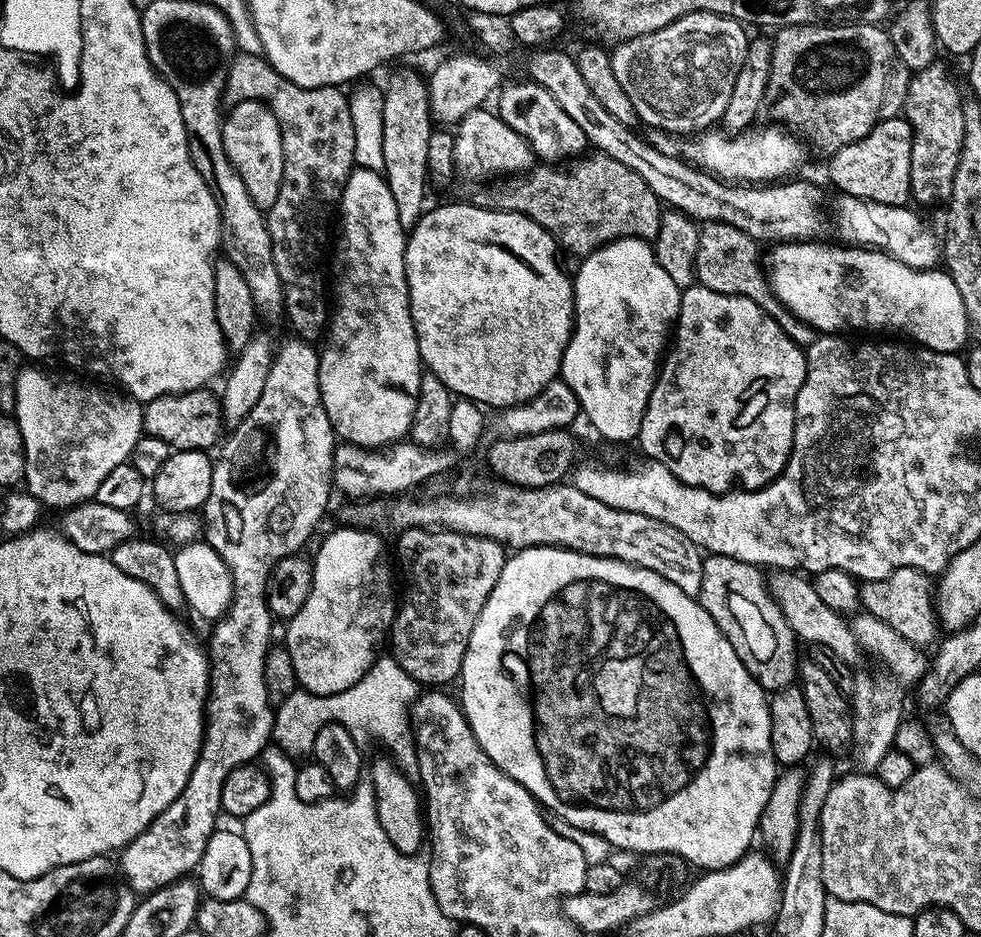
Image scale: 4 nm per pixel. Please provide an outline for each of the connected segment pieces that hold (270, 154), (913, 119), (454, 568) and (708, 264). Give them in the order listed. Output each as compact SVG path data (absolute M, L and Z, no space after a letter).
M243 100L231 105L223 117L224 129L222 142L226 146L226 154L238 172L250 198L259 208L272 208L278 202L278 190L282 190L282 174L284 173L284 151L282 150L282 134L280 124L274 114L260 100Z
M933 62L917 71L904 96L903 119L912 128L911 199L920 204L943 205L954 190L954 170L962 154L964 137L964 103L960 88L952 81L948 68Z
M408 527L399 533L400 541L394 548L394 556L400 559L404 571L404 584L412 595L412 604L399 609L390 629L390 655L414 678L420 686L448 686L457 679L468 645L472 643L474 626L480 621L482 606L488 604L490 590L496 588L498 574L504 572L509 553L505 545L482 536L471 536L466 532L452 532L448 528Z
M726 222L704 224L698 238L698 258L696 259L696 279L703 288L714 290L718 294L730 294L750 298L764 311L799 348L808 349L818 335L815 328L802 322L791 312L777 296L772 293L768 285L765 265L762 263L761 245L750 234L738 230L738 226L730 226Z

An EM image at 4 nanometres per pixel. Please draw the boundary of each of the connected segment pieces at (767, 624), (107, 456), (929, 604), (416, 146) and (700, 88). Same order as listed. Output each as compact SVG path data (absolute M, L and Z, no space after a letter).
M722 554L705 555L698 603L710 614L718 630L722 630L730 646L734 646L734 654L742 658L742 666L750 670L765 693L771 694L793 687L798 676L798 641L766 583L766 576L764 580L760 572L763 571L757 565L738 558Z
M21 367L16 379L16 407L14 417L21 428L22 442L25 444L25 470L23 483L26 491L41 505L57 510L72 508L75 504L95 497L102 478L114 470L114 466L129 463L134 446L144 432L144 410L141 401L133 400L119 391L107 392L96 384L83 384L68 376L51 376L43 372L43 367Z
M899 568L886 578L863 581L860 584L860 604L867 615L886 622L890 630L898 630L898 634L902 634L902 638L911 644L932 646L941 635L933 577L917 568Z
M404 68L396 72L388 80L388 89L383 89L384 109L382 110L382 155L384 169L382 175L390 186L390 194L394 194L394 206L398 206L398 222L402 222L405 230L411 230L426 211L430 177L428 175L428 156L430 147L430 134L434 130L434 117L432 107L428 104L428 86L425 77Z
M691 12L678 22L670 22L654 34L639 36L633 40L623 40L611 49L610 55L614 74L622 82L622 90L634 102L634 110L645 125L661 128L664 132L692 132L699 134L711 129L715 122L723 121L726 102L734 91L734 78L742 70L742 62L748 53L749 33L744 33L745 25L730 16L719 16L709 12Z

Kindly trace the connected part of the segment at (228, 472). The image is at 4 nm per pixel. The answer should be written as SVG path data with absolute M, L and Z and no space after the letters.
M291 338L284 345L277 347L274 352L274 359L271 366L268 367L268 377L266 378L266 387L262 390L262 398L258 398L258 402L254 402L254 410L250 410L250 414L241 424L235 425L231 429L232 433L219 445L218 453L212 466L212 481L210 482L210 498L204 503L202 509L203 535L206 542L217 552L222 558L222 562L226 562L226 566L232 575L232 604L228 607L227 612L211 625L212 637L209 638L208 644L206 640L206 651L208 653L208 664L210 673L208 676L208 703L204 706L204 741L200 747L200 757L194 766L194 770L190 774L190 778L186 782L186 786L182 790L182 798L174 798L174 806L170 806L170 810L166 810L166 814L162 814L162 818L158 818L158 822L154 822L154 826L150 826L152 830L142 830L142 834L138 834L138 838L134 838L118 856L118 867L124 877L124 883L131 886L132 891L137 894L147 894L157 892L159 888L165 888L168 884L174 884L178 880L185 879L189 874L195 873L199 864L202 862L203 851L206 849L207 840L213 831L218 828L216 819L221 819L222 809L220 799L222 798L222 782L226 782L226 774L230 774L230 770L234 770L238 766L255 761L269 747L272 740L272 717L274 715L274 705L272 699L268 696L266 690L266 654L272 640L272 623L274 617L272 611L268 609L268 576L272 572L273 566L287 556L295 556L301 551L300 548L312 535L316 532L316 527L320 524L320 519L324 516L324 511L328 508L328 495L333 495L334 488L332 485L332 459L336 453L336 445L338 437L330 418L326 414L326 410L322 406L322 398L320 397L320 383L318 382L318 370L320 369L320 352L317 351L309 341L299 338Z

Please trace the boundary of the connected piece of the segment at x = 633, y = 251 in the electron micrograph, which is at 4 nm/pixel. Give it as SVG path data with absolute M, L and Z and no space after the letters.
M626 238L625 240L611 240L608 244L595 248L588 256L579 261L580 269L572 280L572 337L564 351L562 366L560 367L560 376L574 390L574 394L580 403L580 410L583 419L588 419L592 423L592 428L600 436L605 436L608 440L613 440L616 444L624 444L627 440L635 441L640 434L642 418L646 414L646 406L650 402L650 394L653 386L656 385L656 373L662 363L662 357L666 352L666 345L670 340L670 333L673 331L676 323L676 315L680 313L680 294L681 288L674 286L674 281L658 266L653 245L647 240L635 240Z

